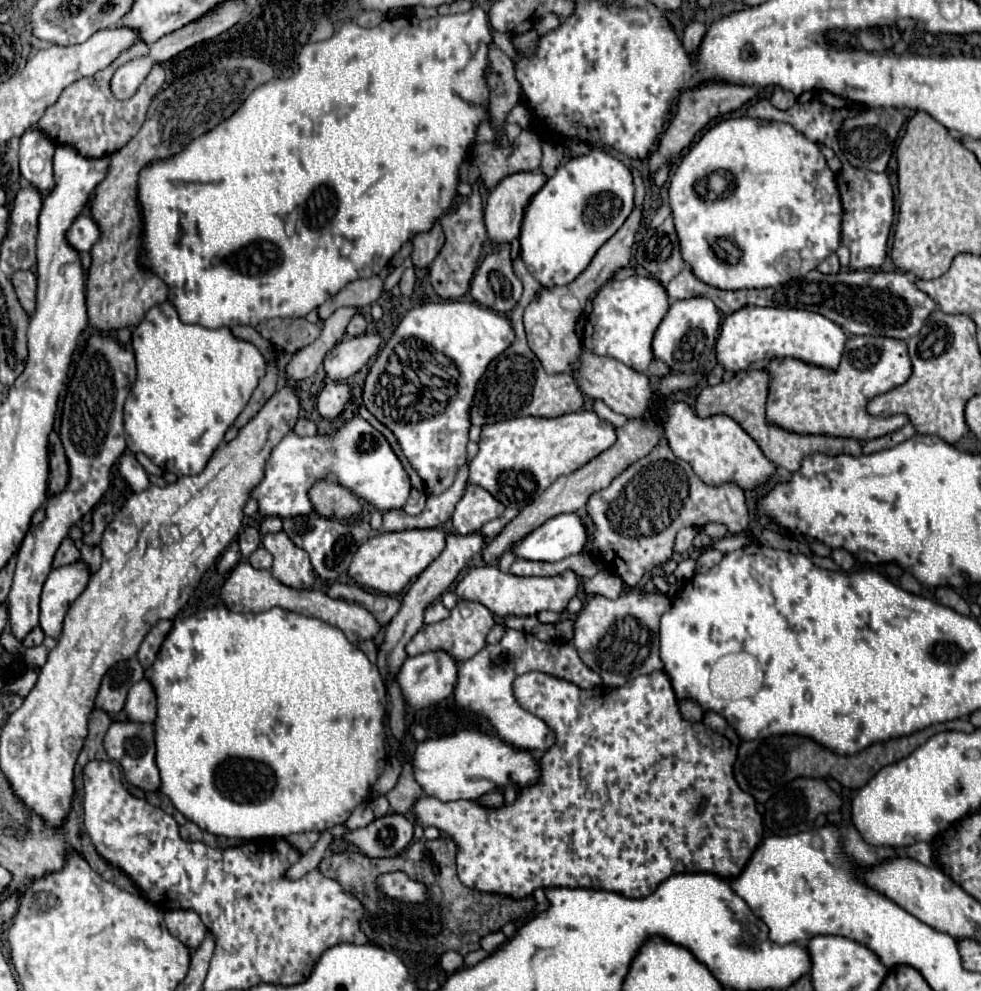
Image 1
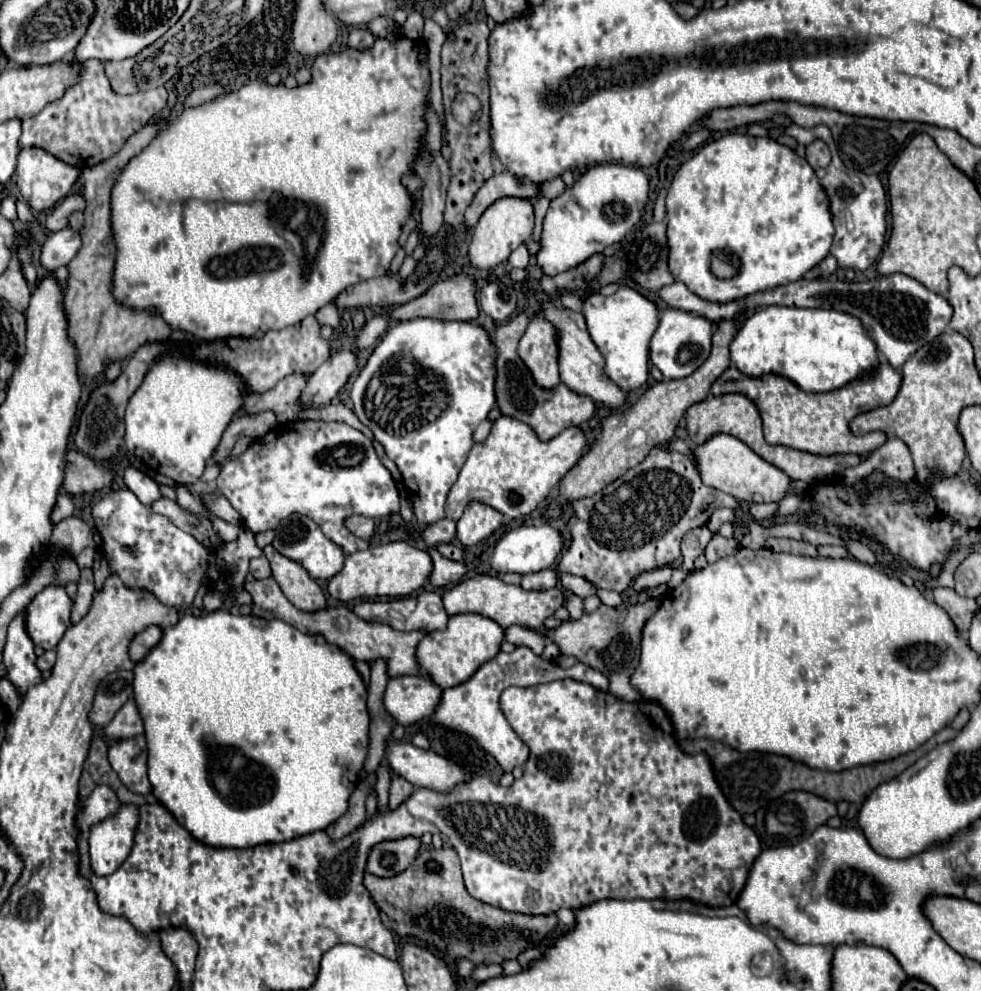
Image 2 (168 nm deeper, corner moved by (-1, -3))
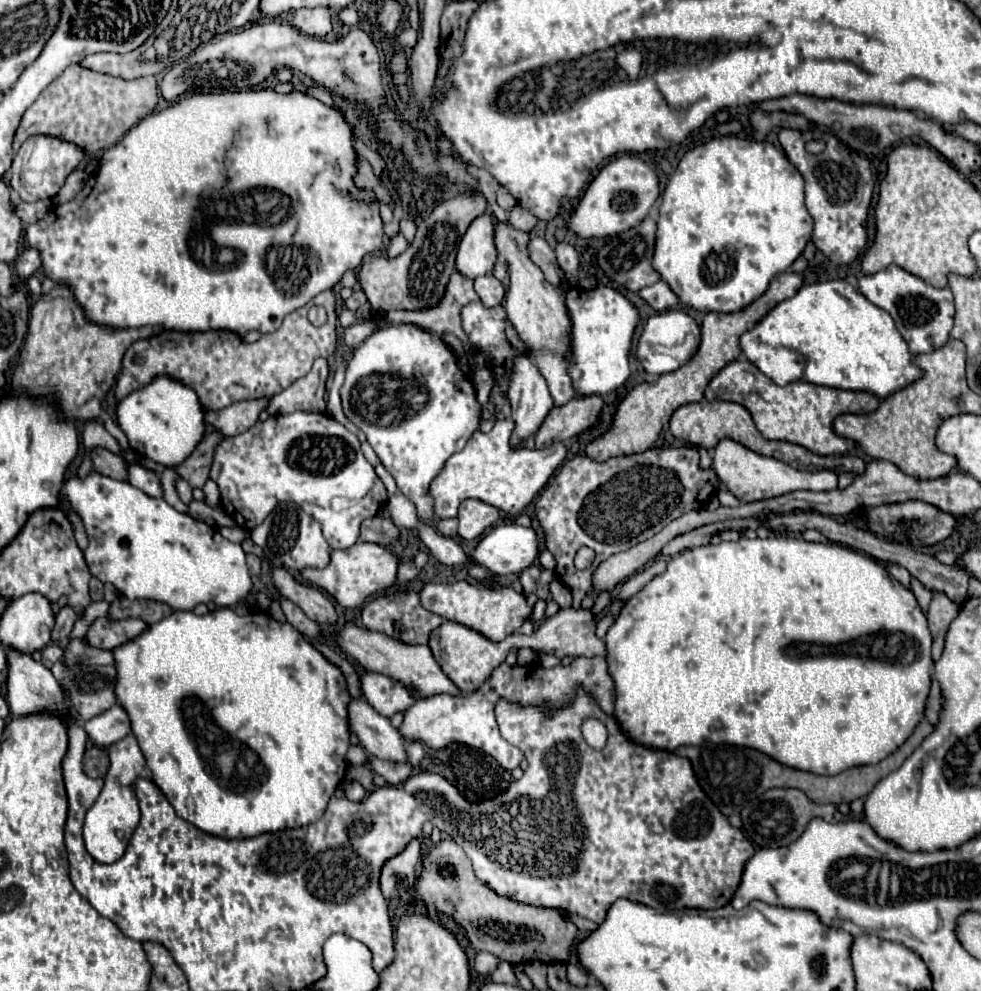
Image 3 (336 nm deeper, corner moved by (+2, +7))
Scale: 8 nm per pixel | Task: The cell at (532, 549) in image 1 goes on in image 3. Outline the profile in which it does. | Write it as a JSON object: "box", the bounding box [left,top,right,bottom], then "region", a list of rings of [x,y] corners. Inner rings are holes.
{"box":[472,524,538,576],"region":[[[518,524],[494,526],[478,542],[472,558],[498,576],[520,574],[538,558],[538,536]]]}

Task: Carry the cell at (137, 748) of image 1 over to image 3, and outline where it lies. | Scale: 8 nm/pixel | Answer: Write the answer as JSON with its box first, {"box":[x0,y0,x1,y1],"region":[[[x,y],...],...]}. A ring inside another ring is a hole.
{"box":[84,734,152,864],"region":[[[128,734],[120,742],[112,744],[108,748],[108,758],[110,758],[110,770],[106,774],[104,790],[102,790],[100,798],[96,800],[96,804],[88,810],[86,822],[84,822],[86,848],[88,848],[90,856],[102,864],[112,864],[114,860],[118,860],[124,854],[128,840],[130,840],[134,828],[138,826],[140,808],[138,808],[134,790],[130,788],[130,784],[136,778],[150,778],[152,776],[134,734]]]}

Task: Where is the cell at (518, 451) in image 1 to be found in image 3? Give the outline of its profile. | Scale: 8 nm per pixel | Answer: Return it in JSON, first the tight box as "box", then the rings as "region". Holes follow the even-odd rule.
{"box":[428,420,566,520],"region":[[[496,420],[494,428],[486,434],[474,432],[464,450],[452,454],[440,474],[430,482],[428,492],[434,502],[434,516],[440,520],[456,518],[458,506],[466,498],[478,498],[490,506],[504,510],[510,516],[518,516],[546,486],[548,478],[566,458],[564,444],[552,444],[544,450],[520,450],[510,448],[510,434],[514,430],[512,420]]]}

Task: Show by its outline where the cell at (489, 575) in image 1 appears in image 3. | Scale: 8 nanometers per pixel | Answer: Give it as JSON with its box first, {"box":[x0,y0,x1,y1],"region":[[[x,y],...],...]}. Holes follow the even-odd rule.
{"box":[420,582,530,642],"region":[[[456,582],[456,584],[426,584],[420,592],[422,606],[442,616],[444,620],[460,622],[478,634],[484,634],[492,642],[502,642],[506,636],[514,634],[524,620],[530,618],[530,608],[526,598],[512,590],[510,586],[482,586],[472,582]]]}

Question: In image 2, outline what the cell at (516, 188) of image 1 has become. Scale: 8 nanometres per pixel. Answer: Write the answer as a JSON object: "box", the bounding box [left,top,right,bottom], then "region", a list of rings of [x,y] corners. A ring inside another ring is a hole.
{"box":[469,198,535,268],"region":[[[501,198],[495,204],[491,204],[483,216],[479,218],[477,226],[475,226],[475,234],[471,238],[469,244],[469,260],[475,268],[495,268],[501,262],[507,260],[507,256],[519,246],[523,244],[535,226],[535,212],[533,212],[533,202],[531,200],[523,200],[523,198]]]}

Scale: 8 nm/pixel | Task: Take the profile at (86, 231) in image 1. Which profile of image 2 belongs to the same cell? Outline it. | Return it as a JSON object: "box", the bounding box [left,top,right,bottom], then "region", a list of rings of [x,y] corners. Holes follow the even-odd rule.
{"box":[41,228,83,272],"region":[[[63,228],[47,238],[47,242],[41,248],[41,264],[47,272],[57,270],[59,266],[69,264],[75,258],[75,252],[79,252],[79,244],[83,244],[81,236],[73,228]]]}

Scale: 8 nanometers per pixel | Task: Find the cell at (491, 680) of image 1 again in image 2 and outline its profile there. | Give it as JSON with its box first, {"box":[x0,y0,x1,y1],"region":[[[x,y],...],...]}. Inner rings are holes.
{"box":[433,646,609,772],"region":[[[517,646],[513,652],[509,652],[509,654],[499,652],[493,660],[481,664],[469,680],[443,690],[443,698],[433,714],[433,720],[443,726],[449,726],[453,730],[473,736],[479,742],[479,746],[483,746],[485,752],[489,752],[505,772],[511,772],[515,766],[525,764],[525,760],[529,756],[529,748],[527,748],[527,744],[523,744],[523,740],[519,740],[519,736],[515,736],[515,730],[511,728],[511,724],[507,724],[507,718],[503,716],[503,710],[499,708],[501,692],[511,684],[539,684],[539,682],[561,680],[561,678],[579,680],[579,682],[591,684],[593,688],[599,688],[599,690],[607,690],[607,686],[609,686],[607,678],[587,664],[577,662],[571,668],[561,668],[555,662],[535,656],[535,652],[531,648]]]}

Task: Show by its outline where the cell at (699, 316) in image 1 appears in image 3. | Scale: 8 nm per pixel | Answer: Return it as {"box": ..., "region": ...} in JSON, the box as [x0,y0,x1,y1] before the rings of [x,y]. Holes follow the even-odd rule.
{"box":[636,310,700,376],"region":[[[668,310],[648,318],[636,344],[636,358],[640,360],[642,372],[662,376],[684,366],[696,354],[698,344],[700,344],[700,326],[688,314],[680,310]]]}

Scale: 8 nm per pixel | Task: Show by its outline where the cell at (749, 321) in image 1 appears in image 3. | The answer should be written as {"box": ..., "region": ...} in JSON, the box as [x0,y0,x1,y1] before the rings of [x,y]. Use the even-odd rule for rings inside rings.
{"box":[742,280,922,400],"region":[[[846,280],[806,284],[796,296],[772,308],[754,330],[742,334],[742,352],[774,384],[802,380],[828,388],[870,392],[886,400],[894,392],[922,378],[908,342],[898,332],[892,316],[868,302]]]}

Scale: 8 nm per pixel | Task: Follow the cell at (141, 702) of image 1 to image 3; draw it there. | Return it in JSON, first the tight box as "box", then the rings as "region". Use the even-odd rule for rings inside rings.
{"box":[84,704,130,748],"region":[[[116,704],[110,710],[106,710],[104,714],[84,722],[84,730],[96,746],[108,748],[108,746],[112,746],[112,742],[118,742],[120,738],[124,738],[130,732],[130,720],[128,720],[128,714],[124,712],[124,708],[120,704]]]}

